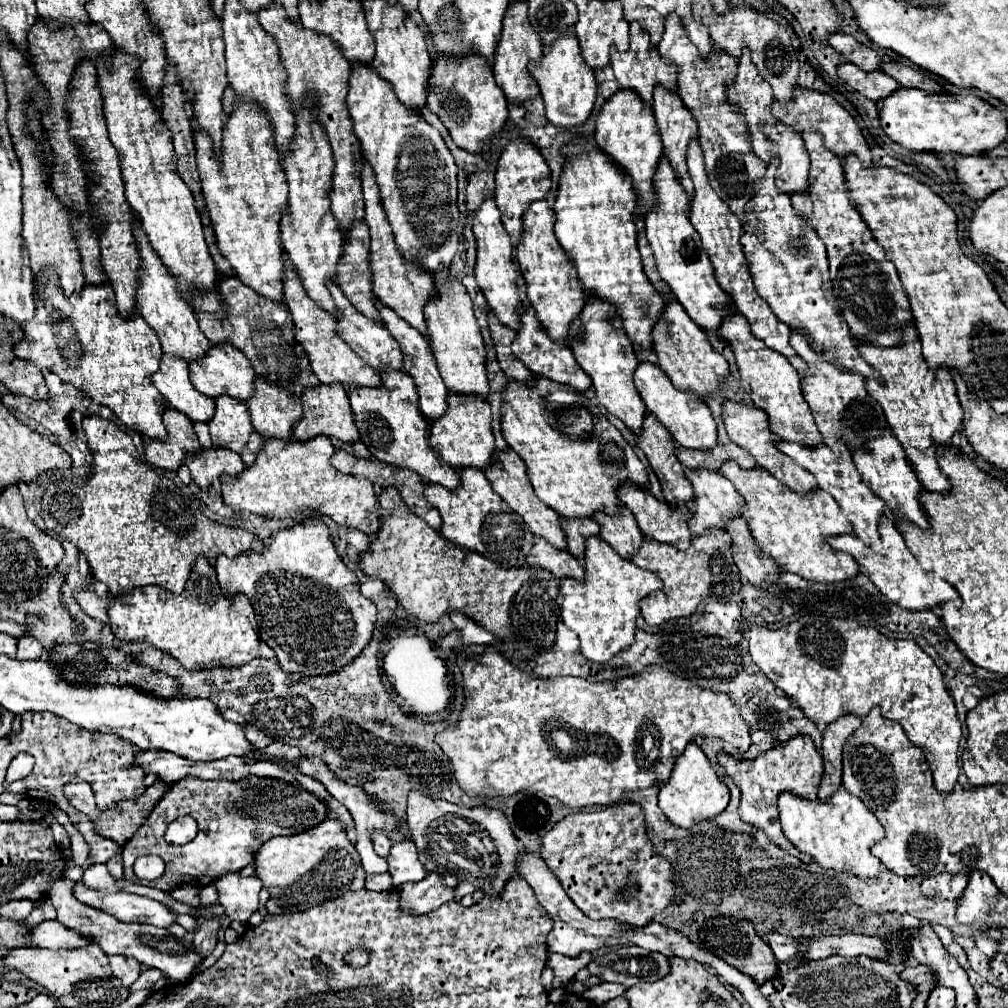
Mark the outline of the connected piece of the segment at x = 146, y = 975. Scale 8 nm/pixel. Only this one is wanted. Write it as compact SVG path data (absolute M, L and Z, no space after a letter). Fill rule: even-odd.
M146 969L146 971L142 971L142 973L140 973L138 981L130 987L130 991L136 991L136 989L152 989L152 985L154 985L158 979L162 979L162 977L164 977L164 973L162 973L162 971Z

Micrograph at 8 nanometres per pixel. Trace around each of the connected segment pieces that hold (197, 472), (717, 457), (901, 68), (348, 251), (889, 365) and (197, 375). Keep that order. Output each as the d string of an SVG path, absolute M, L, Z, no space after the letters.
M210 447L202 449L198 455L188 455L184 461L192 473L192 481L202 489L208 491L214 481L220 479L222 473L228 473L232 477L242 475L244 463L238 453L232 453L222 447Z
M718 443L712 451L688 451L684 447L676 449L676 457L680 459L680 463L686 469L708 469L708 471L720 471L722 463L732 459L736 461L740 467L744 469L752 469L756 467L756 461L752 455L748 455L748 451L744 451L742 447L738 447L736 443L728 443L722 445Z
M890 61L890 63L880 63L880 71L886 73L888 77L896 79L902 87L916 87L916 89L924 89L928 93L940 93L942 87L930 79L930 75L926 75L924 71L918 71L910 65L898 63L898 61Z
M364 221L354 223L344 241L344 253L338 263L338 287L350 303L366 317L382 323L376 309L376 295L372 291L370 271L370 233Z
M914 325L906 327L902 347L884 349L860 345L858 351L864 361L882 375L882 383L878 383L876 379L868 379L866 391L882 405L890 431L900 441L920 485L932 493L950 493L950 479L938 467L938 449L950 449L952 437L956 433L962 433L964 427L964 413L958 403L956 385L950 371L944 367L940 367L938 371L928 369Z
M216 345L208 351L208 355L202 361L190 365L190 381L194 389L212 399L220 395L228 395L238 401L248 401L254 395L254 379L256 379L254 367L248 363L248 359L244 359L242 351L230 345Z

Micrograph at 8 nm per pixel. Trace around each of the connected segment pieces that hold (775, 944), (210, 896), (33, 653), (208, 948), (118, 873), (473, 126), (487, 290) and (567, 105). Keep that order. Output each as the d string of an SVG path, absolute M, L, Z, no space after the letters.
M768 935L768 945L772 947L776 959L780 963L788 963L788 959L798 957L798 949L792 943L792 937L784 937L784 935Z
M208 885L208 887L200 889L200 895L198 897L200 897L200 905L210 907L210 905L214 905L218 901L218 891L216 891L214 885Z
M20 637L18 639L18 653L16 659L24 661L24 659L42 659L44 657L44 647L34 639L34 637Z
M204 921L198 929L196 929L196 933L194 933L194 945L196 945L196 951L200 951L200 955L204 955L204 957L208 957L212 951L214 951L214 947L216 947L216 933L218 933L218 927L220 927L220 923L218 921Z
M122 855L112 857L112 859L106 863L106 867L108 867L108 871L110 871L110 875L112 875L114 879L124 879L124 871L122 871Z
M468 55L460 63L452 57L438 57L430 73L426 105L440 117L452 141L468 153L490 151L490 139L500 135L508 117L508 101L494 81L492 67L478 55Z
M486 199L474 213L474 235L476 235L476 247L478 247L478 261L474 267L476 281L490 305L490 311L498 317L502 325L506 325L512 331L520 331L520 313L518 313L518 273L512 261L512 243L508 233L502 227L500 211L494 203L494 199Z
M572 29L560 35L548 51L544 49L540 63L530 63L530 75L540 87L540 95L546 105L546 117L554 127L578 129L586 123L596 101L596 77L594 71L584 63L576 33Z

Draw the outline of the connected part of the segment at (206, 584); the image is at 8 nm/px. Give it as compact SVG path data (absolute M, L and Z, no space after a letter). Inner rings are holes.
M198 557L186 589L180 595L168 593L156 585L140 587L112 599L108 605L110 627L118 639L140 643L146 641L152 647L172 655L180 665L188 669L202 667L242 667L252 659L272 659L274 651L260 641L254 609L244 595L228 599L222 595L214 567Z

